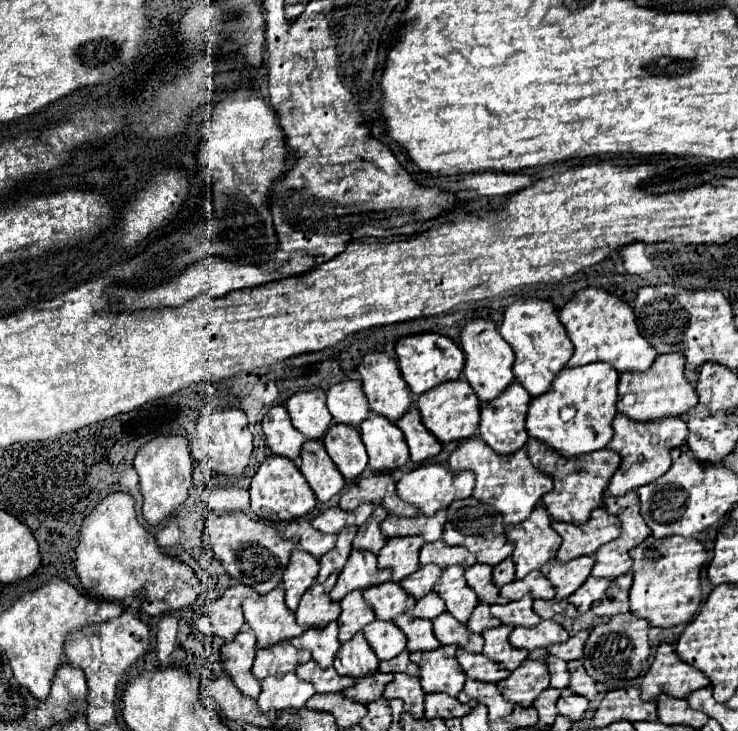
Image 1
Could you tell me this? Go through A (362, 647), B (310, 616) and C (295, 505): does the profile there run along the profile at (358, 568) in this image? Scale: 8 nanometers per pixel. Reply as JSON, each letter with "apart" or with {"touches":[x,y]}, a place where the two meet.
{"A":"apart","B":{"touches":[332,588]},"C":"apart"}

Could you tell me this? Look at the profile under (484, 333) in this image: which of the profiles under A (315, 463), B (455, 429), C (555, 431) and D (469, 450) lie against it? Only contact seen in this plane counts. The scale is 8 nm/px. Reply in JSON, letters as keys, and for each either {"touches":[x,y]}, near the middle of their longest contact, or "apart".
{"A":"apart","B":{"touches":[471,388]},"C":"apart","D":"apart"}

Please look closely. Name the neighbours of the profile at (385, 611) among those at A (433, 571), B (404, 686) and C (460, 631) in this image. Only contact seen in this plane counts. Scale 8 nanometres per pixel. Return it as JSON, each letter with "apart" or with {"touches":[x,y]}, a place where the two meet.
{"A":{"touches":[407,591]},"B":"apart","C":"apart"}

